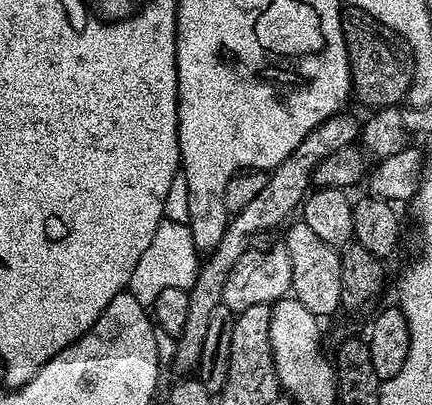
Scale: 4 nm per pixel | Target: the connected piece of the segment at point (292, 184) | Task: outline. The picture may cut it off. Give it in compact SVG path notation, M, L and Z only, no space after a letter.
M340 111L313 131L309 131L309 135L305 135L305 139L301 139L301 143L293 147L290 155L267 173L267 182L265 187L261 187L260 194L228 220L225 235L221 235L221 243L217 243L217 247L206 254L205 260L200 264L197 279L189 290L189 316L185 323L185 331L181 331L177 338L176 345L179 346L171 357L171 365L179 375L191 375L198 370L205 335L209 335L209 319L213 315L213 307L223 304L225 279L229 271L233 271L237 259L241 259L241 255L245 255L252 248L251 237L257 236L258 233L267 233L279 224L282 226L292 216L290 213L294 209L296 212L308 196L313 185L311 176L317 163L321 163L321 159L333 155L341 147L349 147L359 141L360 118L357 119L347 112Z

